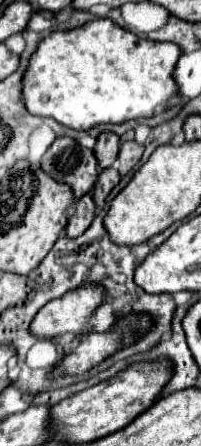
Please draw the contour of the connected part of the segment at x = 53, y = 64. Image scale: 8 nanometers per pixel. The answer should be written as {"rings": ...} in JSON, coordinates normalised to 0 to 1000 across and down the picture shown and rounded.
{"rings":[[[468,43],[378,65],[259,70],[189,96],[149,128],[149,146],[109,173],[109,231],[159,258],[249,262],[398,294],[498,276],[607,276],[637,267],[746,262],[786,235],[836,240],[836,222],[876,209],[856,155],[896,123],[905,114],[886,101],[697,87],[547,43]]]}

